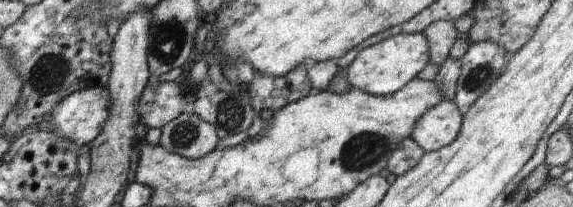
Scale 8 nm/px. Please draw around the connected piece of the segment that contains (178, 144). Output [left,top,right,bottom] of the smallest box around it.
[160,114,219,160]

